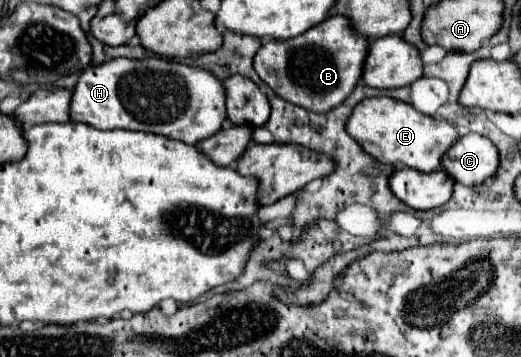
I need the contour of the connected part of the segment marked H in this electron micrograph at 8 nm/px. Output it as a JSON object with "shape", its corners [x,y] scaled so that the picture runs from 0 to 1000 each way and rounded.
{"shape":[[[215,165],[169,188],[142,249],[134,333],[184,361],[250,361],[315,378],[361,406],[407,384],[438,339],[434,261],[422,221],[399,193],[369,188],[334,165]]]}

